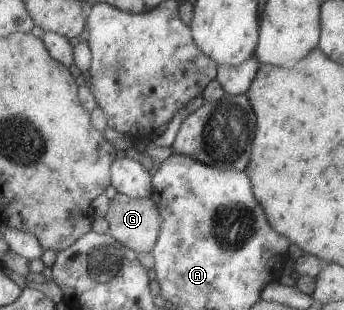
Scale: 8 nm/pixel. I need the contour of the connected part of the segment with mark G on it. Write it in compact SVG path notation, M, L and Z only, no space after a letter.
M117 193L110 201L105 219L109 224L108 233L118 240L118 242L121 242L124 246L131 248L137 253L153 252L159 232L162 229L162 220L158 206L154 204L154 201L150 197L133 199L132 197L127 197L125 194Z

